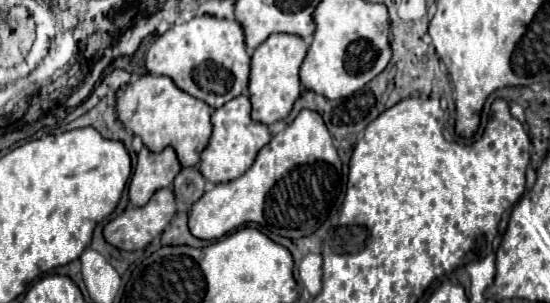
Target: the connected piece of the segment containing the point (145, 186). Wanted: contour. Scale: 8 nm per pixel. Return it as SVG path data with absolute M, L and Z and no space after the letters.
M143 146L137 158L135 174L129 184L131 202L135 206L145 206L151 200L151 194L155 194L155 190L173 184L179 170L181 164L177 160L175 150L165 148L161 154L155 154Z

